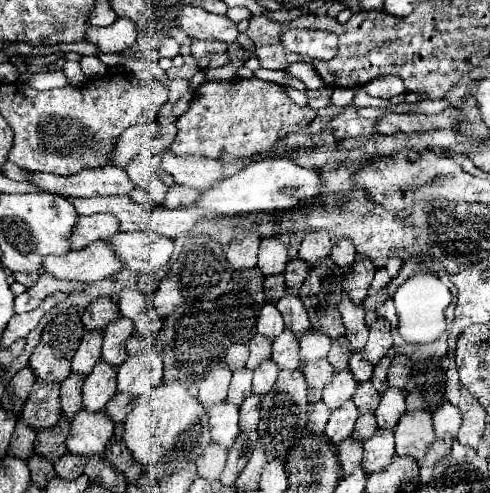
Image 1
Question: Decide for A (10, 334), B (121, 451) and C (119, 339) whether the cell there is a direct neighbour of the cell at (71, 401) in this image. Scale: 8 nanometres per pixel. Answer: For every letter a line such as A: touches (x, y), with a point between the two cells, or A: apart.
A: apart
B: apart
C: apart

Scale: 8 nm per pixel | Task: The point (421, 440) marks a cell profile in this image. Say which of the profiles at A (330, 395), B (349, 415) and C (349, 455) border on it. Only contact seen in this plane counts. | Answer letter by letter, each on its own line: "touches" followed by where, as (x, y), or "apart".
A: apart
B: apart
C: apart

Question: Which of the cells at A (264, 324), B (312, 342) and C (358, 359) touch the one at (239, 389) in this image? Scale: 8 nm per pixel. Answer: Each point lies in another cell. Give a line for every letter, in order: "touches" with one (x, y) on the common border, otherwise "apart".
A: apart
B: apart
C: apart

